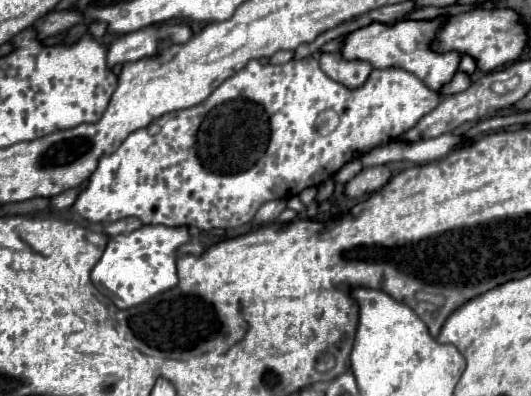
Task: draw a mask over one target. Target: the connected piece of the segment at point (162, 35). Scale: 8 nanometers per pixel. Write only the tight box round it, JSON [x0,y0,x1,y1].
[108,25,192,67]

